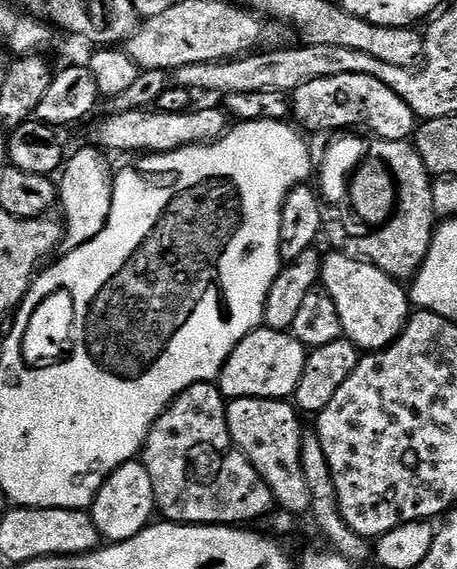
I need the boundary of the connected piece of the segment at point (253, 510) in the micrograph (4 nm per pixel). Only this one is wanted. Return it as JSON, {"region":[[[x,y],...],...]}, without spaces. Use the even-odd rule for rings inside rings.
{"region":[[[215,383],[195,384],[172,399],[150,430],[142,449],[142,463],[154,482],[154,498],[159,515],[169,524],[248,526],[251,520],[262,519],[274,508],[272,491],[232,441],[226,397]]]}

